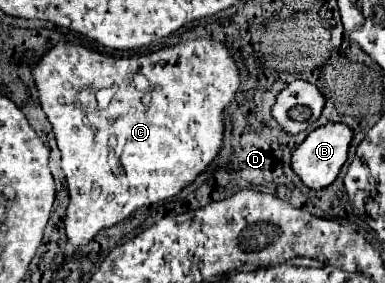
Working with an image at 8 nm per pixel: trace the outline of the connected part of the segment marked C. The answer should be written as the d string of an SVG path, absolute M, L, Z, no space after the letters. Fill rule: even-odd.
M212 39L184 41L140 57L117 57L88 49L78 42L61 41L38 61L32 73L40 105L54 127L58 149L62 153L62 171L66 173L70 189L66 213L70 253L92 241L100 229L130 217L134 209L166 201L192 183L220 149L224 131L222 109L234 99L240 85L232 51ZM140 67L160 67L160 79L156 71L146 73L148 81L160 81L160 91L152 93L148 105L140 101L142 93L136 91L134 85L134 75Z

